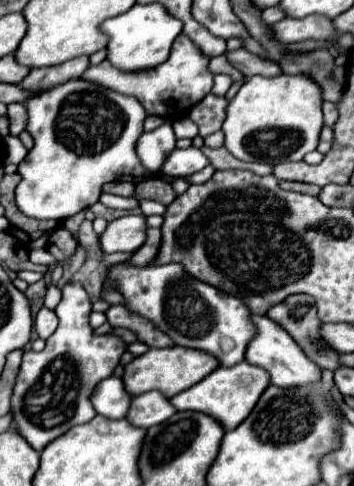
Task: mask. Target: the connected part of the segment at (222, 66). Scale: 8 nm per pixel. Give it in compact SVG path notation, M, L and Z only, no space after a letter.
M224 56L212 58L209 62L208 68L213 74L230 74L234 82L241 80L244 77L241 72L236 72L236 68L232 68L232 66L228 64L228 60L224 60Z

